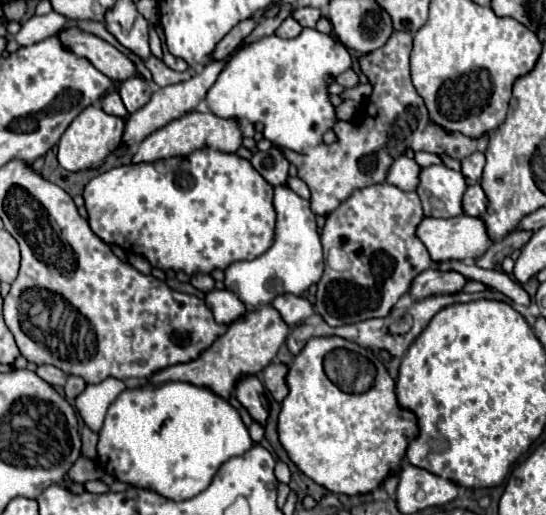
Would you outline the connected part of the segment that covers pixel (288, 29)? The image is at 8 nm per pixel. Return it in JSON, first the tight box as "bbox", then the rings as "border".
{"bbox":[275,17,301,39],"border":[[[287,17],[281,25],[279,25],[279,29],[275,31],[275,35],[277,37],[281,37],[281,39],[293,39],[293,37],[297,37],[297,33],[301,33],[301,25],[293,19],[293,17]]]}

